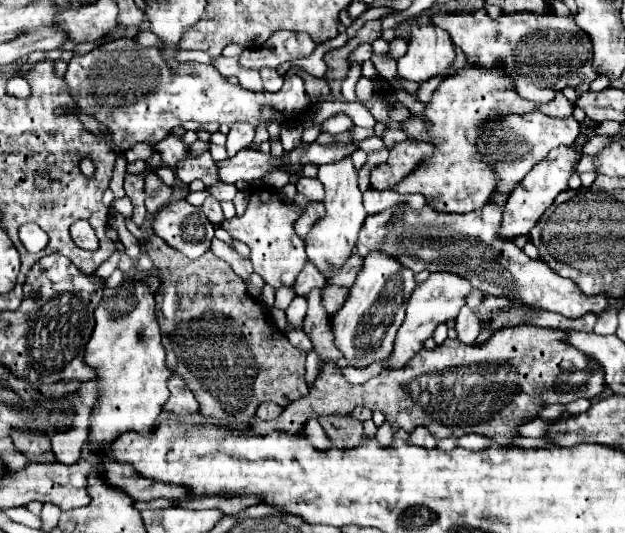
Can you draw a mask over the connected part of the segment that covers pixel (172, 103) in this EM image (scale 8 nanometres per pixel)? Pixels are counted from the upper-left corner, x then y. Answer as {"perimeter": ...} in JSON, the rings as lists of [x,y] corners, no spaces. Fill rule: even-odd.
{"perimeter":[[[118,38],[114,42],[108,42],[84,56],[74,56],[68,64],[68,70],[64,74],[66,82],[70,84],[70,92],[84,114],[96,116],[112,134],[114,144],[124,152],[132,148],[136,142],[148,142],[158,144],[164,140],[172,128],[182,126],[188,120],[196,122],[216,122],[216,124],[234,124],[234,122],[250,122],[258,124],[260,120],[270,122],[274,118],[292,122],[292,116],[304,114],[308,108],[308,98],[304,92],[304,84],[300,76],[286,76],[284,86],[280,92],[250,92],[244,90],[240,84],[232,86],[228,84],[220,72],[214,66],[198,64],[198,62],[184,62],[184,64],[162,64],[162,56],[158,56],[156,48],[142,48],[134,44],[132,38]],[[270,110],[280,112],[282,116],[266,116]]]}

